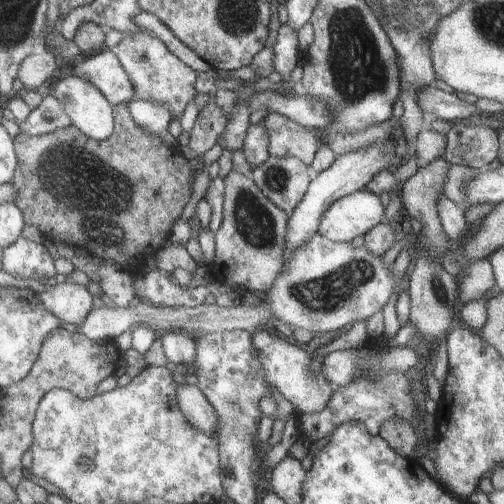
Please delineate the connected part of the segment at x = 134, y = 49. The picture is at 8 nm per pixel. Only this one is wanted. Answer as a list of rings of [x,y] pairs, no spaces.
[[[147,32],[139,36],[123,36],[115,52],[123,60],[123,66],[127,68],[129,76],[135,82],[137,100],[169,104],[173,114],[177,116],[175,120],[181,120],[187,104],[197,96],[197,82],[201,74],[197,74],[191,66],[187,66],[181,58],[177,58],[161,38],[149,36]]]

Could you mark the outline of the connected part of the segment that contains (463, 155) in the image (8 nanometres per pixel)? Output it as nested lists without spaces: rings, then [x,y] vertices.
[[[453,124],[447,134],[447,148],[445,148],[445,162],[453,166],[465,166],[473,170],[487,168],[499,150],[497,132],[483,124]]]

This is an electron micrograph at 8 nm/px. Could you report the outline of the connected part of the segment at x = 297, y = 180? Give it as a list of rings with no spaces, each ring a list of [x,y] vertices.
[[[269,158],[251,172],[259,190],[283,212],[295,210],[311,186],[313,174],[299,158]]]

